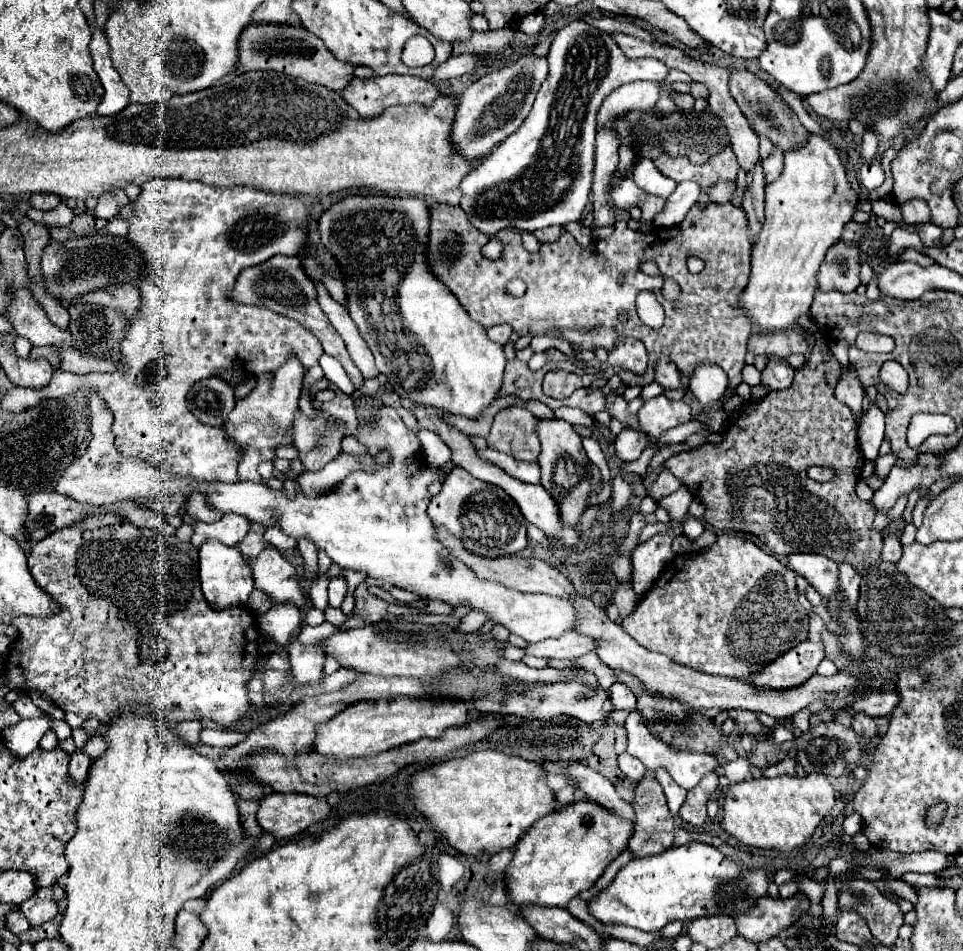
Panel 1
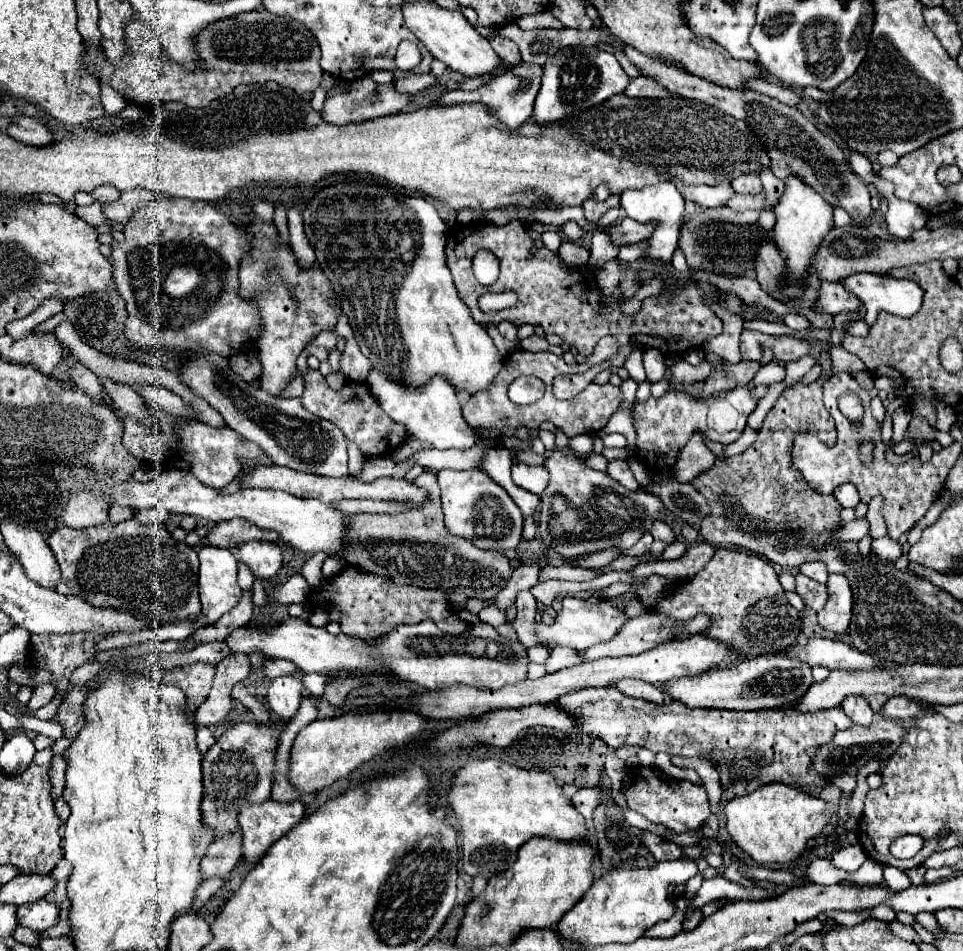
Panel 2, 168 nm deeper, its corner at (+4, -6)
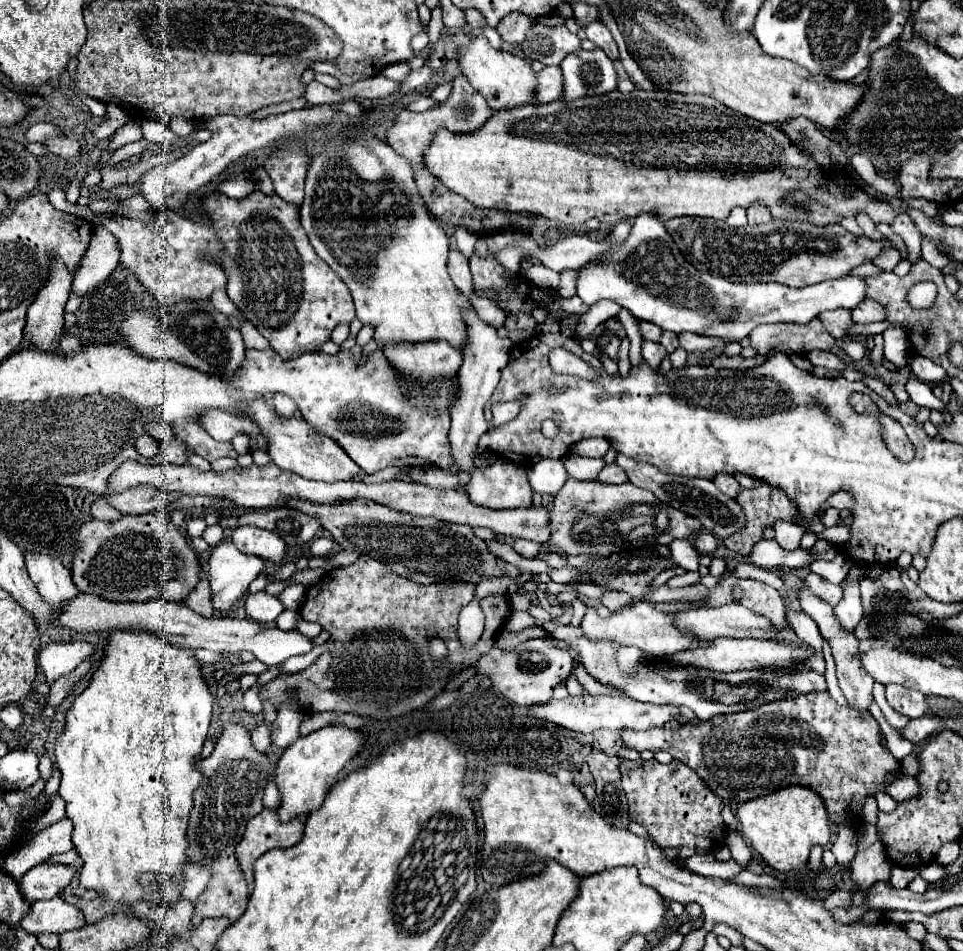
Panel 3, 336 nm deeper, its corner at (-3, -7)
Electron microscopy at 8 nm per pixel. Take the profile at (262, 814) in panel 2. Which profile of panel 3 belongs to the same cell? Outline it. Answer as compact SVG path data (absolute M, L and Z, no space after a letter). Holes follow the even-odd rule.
M263 809L255 815L247 823L245 835L237 845L237 859L247 883L253 883L253 863L263 853L277 847L293 847L303 837L303 829L305 825L297 817L287 823L279 821L277 809Z

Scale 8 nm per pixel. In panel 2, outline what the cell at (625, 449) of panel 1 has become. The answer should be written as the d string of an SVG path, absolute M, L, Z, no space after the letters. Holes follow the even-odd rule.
M612 460L608 462L608 468L606 468L606 474L610 478L614 478L616 482L620 482L622 486L626 486L628 490L636 490L640 484L636 482L636 478L632 476L626 460Z

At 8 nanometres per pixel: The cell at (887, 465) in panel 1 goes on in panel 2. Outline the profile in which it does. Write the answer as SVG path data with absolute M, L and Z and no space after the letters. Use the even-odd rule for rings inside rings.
M898 408L894 414L892 414L892 420L894 420L894 442L900 442L904 438L904 432L908 428L908 422L912 420L912 412L908 408Z

